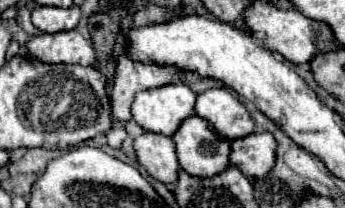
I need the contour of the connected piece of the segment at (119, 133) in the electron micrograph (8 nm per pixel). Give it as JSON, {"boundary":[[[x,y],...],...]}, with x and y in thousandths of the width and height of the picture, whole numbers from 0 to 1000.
{"boundary":[[[342,582],[307,659],[313,659],[313,697],[330,707],[330,716],[342,716],[354,697],[354,678],[371,659],[371,639],[365,639],[365,582]]]}

